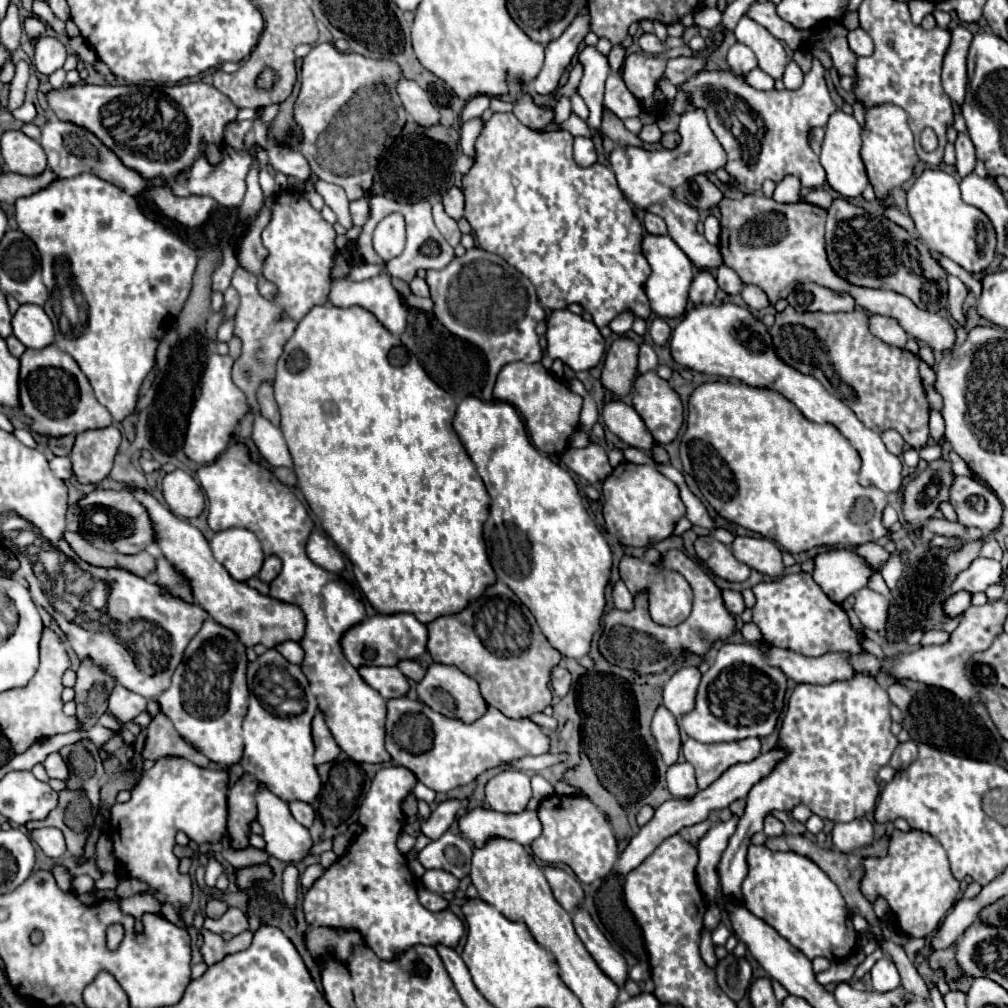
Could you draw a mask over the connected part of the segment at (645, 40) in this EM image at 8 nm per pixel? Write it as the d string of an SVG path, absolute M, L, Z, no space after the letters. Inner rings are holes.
M643 34L639 38L639 46L643 48L643 52L647 54L661 54L665 50L665 46L661 44L661 40L655 34Z

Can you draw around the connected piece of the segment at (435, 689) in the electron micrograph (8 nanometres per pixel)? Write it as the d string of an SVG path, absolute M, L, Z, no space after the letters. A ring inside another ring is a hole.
M431 664L427 668L425 676L415 684L415 690L417 690L419 700L423 700L435 712L441 712L441 714L445 714L449 718L459 718L459 720L463 720L467 724L475 722L487 710L487 702L483 700L475 680L471 680L467 674L459 672L455 666Z

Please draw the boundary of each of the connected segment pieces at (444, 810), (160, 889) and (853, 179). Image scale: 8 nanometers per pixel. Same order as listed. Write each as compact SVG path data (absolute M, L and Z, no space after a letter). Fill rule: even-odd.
M447 798L443 800L431 814L431 818L427 822L421 822L421 832L431 836L433 840L437 840L443 832L449 830L451 822L455 820L459 810L459 800L457 798Z
M161 758L149 768L139 784L131 790L131 800L125 804L115 804L111 808L111 826L113 826L113 856L121 864L123 872L129 878L137 878L149 886L149 892L155 894L161 902L169 902L179 914L191 904L193 882L189 874L179 872L179 858L173 854L175 834L185 832L193 842L205 844L215 838L221 840L227 828L227 772L199 768L185 758Z
M837 110L829 118L827 128L825 128L823 148L821 148L821 164L827 172L829 186L835 192L839 192L843 198L855 198L855 196L863 194L865 186L869 184L869 178L867 178L865 164L861 158L861 128L853 116Z

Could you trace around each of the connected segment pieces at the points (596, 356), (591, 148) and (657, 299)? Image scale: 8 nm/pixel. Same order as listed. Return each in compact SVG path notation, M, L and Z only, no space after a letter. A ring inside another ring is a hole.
M567 308L551 312L547 320L547 354L553 360L559 358L567 366L571 366L575 372L579 372L579 370L591 370L593 366L597 366L599 360L603 358L603 352L605 352L605 340L593 322L583 320L581 316L573 314Z
M577 136L575 138L575 146L573 146L573 156L575 156L575 162L583 168L591 166L597 162L597 154L595 154L595 144L591 138L583 138L583 136Z
M645 232L641 238L641 250L651 266L651 276L645 282L645 292L651 302L651 310L655 314L659 314L661 318L681 316L687 308L687 292L689 292L689 284L693 280L693 262L675 244L675 240L671 240L669 234L651 236L649 232Z

